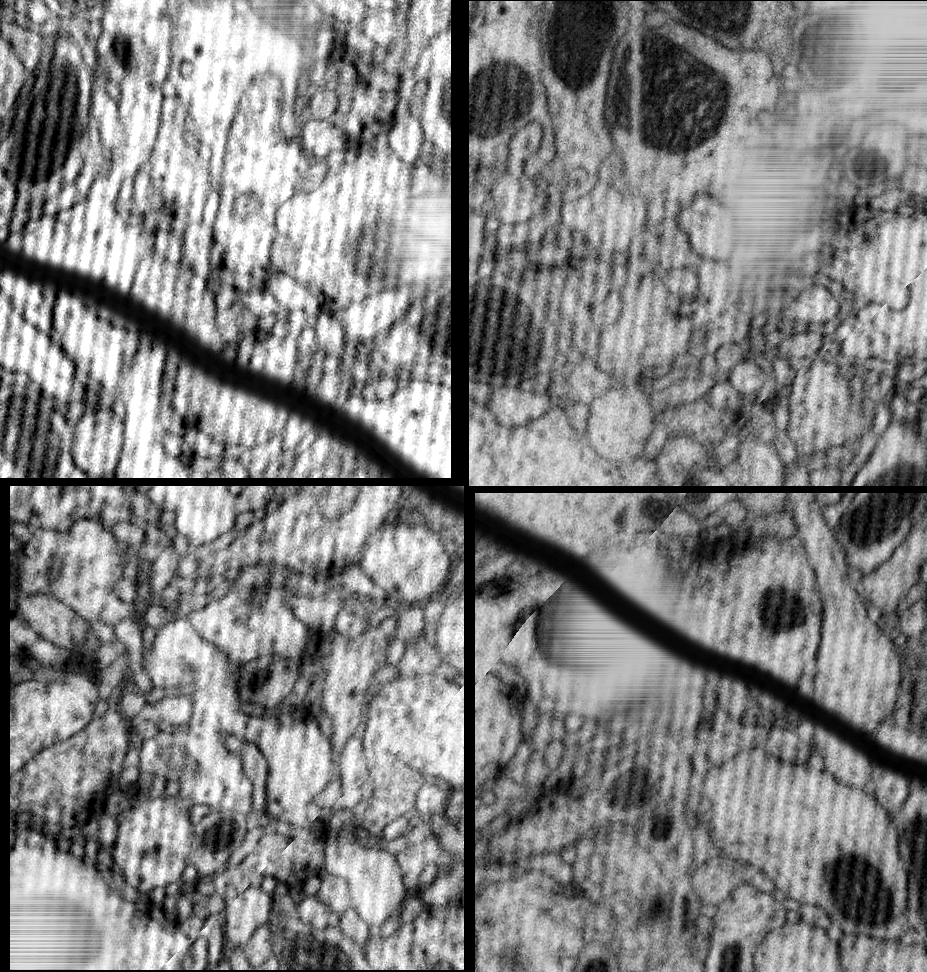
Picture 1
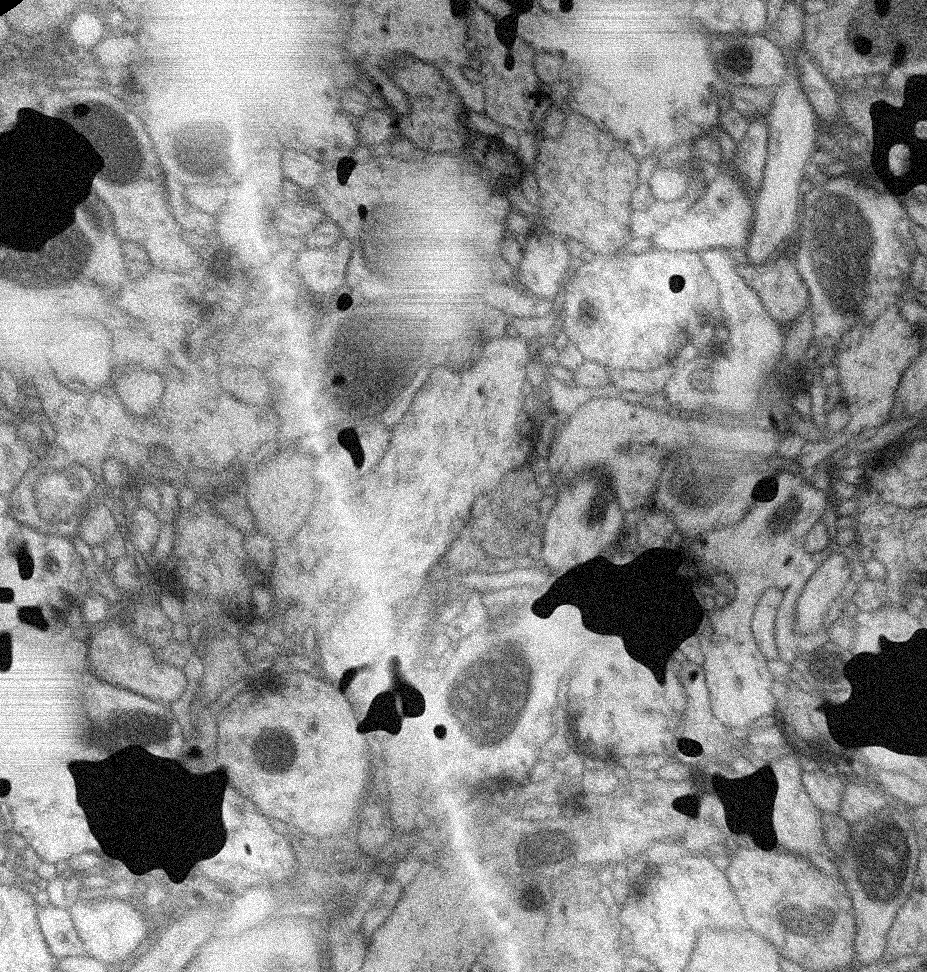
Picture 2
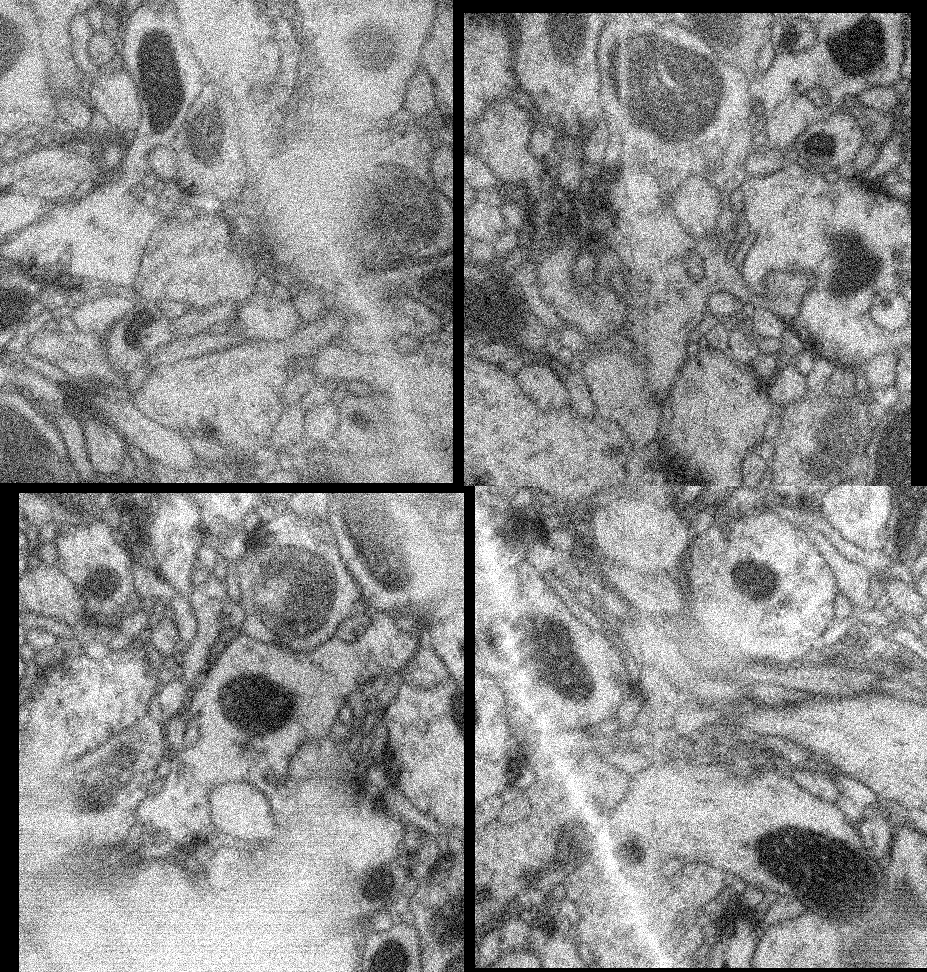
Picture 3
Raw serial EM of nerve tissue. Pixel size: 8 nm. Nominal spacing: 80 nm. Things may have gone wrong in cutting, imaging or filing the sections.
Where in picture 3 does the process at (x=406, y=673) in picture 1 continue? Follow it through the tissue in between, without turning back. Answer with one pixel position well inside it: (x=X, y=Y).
(x=425, y=669)

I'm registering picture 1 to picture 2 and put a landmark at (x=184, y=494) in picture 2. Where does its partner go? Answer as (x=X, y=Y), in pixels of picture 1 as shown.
(x=696, y=374)

